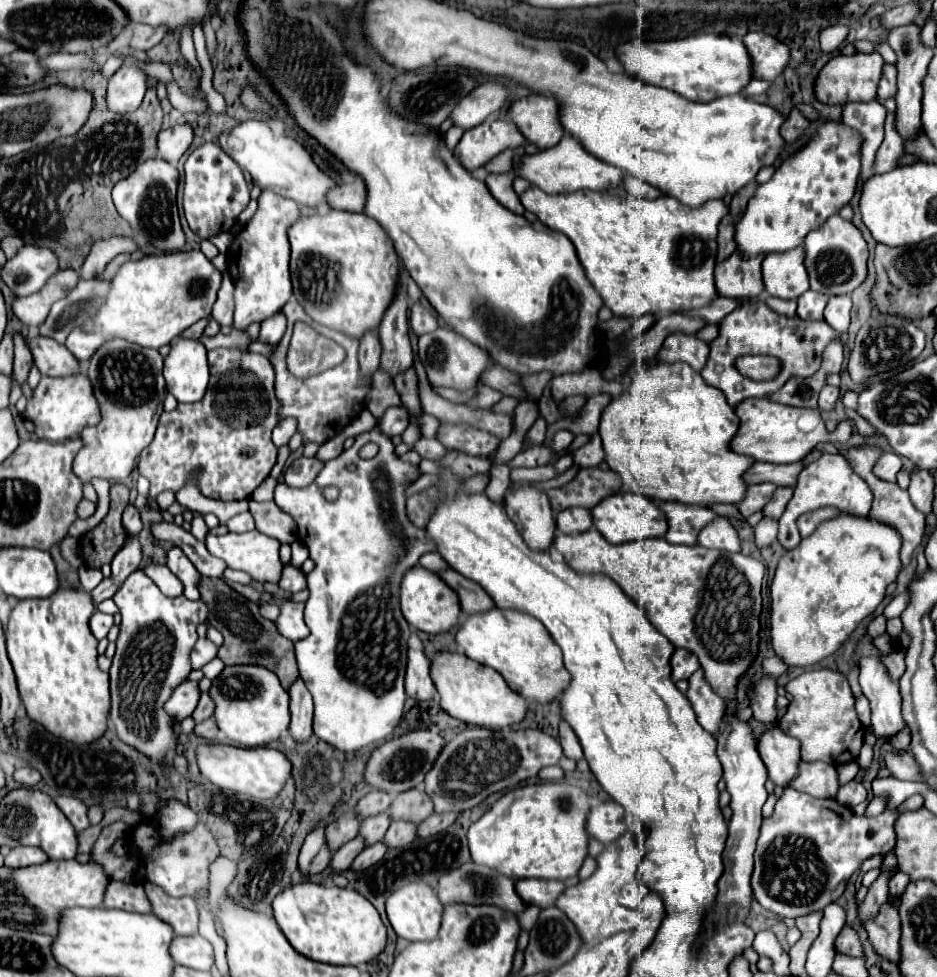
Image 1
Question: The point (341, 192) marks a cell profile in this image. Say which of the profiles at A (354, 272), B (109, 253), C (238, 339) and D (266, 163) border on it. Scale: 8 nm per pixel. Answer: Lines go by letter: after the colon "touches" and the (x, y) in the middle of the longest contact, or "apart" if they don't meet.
A: touches (345, 210)
B: apart
C: apart
D: touches (326, 194)

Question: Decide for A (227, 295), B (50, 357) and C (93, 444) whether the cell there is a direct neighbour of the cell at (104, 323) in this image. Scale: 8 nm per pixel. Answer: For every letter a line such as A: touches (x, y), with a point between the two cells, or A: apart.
A: touches (216, 293)
B: touches (72, 354)
C: touches (124, 339)

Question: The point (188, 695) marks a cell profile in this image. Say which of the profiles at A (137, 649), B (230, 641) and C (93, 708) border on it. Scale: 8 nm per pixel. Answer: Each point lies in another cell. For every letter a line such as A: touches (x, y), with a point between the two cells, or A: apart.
A: touches (167, 700)
B: apart
C: apart

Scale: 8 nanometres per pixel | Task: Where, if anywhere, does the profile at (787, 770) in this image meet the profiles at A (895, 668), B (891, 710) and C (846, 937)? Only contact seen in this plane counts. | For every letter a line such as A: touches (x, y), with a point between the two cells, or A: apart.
A: apart
B: apart
C: apart

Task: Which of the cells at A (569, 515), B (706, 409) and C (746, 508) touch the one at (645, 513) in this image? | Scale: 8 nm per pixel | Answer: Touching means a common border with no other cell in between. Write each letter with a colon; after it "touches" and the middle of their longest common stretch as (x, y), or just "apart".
A: touches (592, 518)
B: touches (647, 496)
C: apart

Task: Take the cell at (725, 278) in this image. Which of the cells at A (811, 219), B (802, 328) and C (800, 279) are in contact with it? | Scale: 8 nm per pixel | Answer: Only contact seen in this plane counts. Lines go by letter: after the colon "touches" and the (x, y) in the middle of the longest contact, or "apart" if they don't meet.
A: touches (748, 258)
B: touches (752, 299)
C: touches (761, 276)

